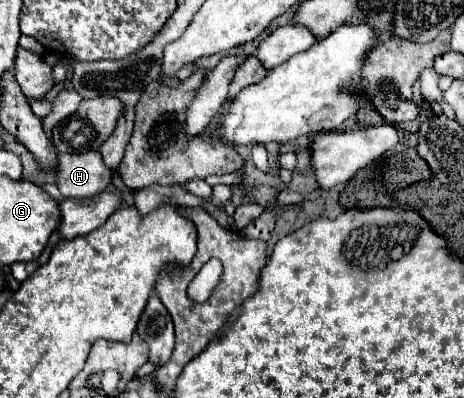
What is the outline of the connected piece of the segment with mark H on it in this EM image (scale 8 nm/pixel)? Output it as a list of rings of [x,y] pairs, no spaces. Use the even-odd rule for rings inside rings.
[[[87,151],[83,155],[59,153],[59,167],[55,171],[55,183],[63,197],[93,197],[105,191],[105,187],[111,183],[111,169],[103,163],[103,157],[99,151]]]

